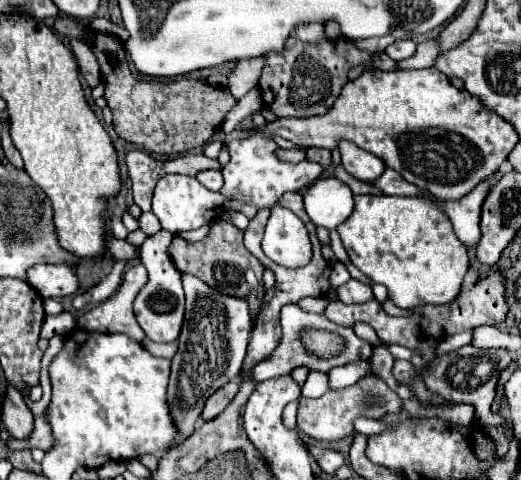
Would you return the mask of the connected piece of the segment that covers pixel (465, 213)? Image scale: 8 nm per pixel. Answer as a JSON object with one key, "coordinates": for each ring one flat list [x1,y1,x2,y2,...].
{"coordinates":[[496,172,494,176,490,176,486,182,478,184,470,194,466,194,460,200,454,200,454,202,438,202,438,200,434,200,448,214,448,218,454,224,456,236,466,246,476,246,478,240,480,240,480,208,482,208,482,200,486,198,490,186,496,184,500,176,502,176,502,172]]}

